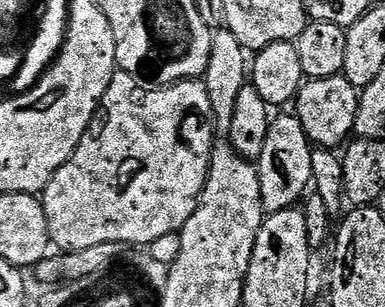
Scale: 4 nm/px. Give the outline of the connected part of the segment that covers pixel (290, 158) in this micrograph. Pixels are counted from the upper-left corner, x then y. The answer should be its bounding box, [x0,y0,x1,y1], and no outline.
[258,115,313,213]

